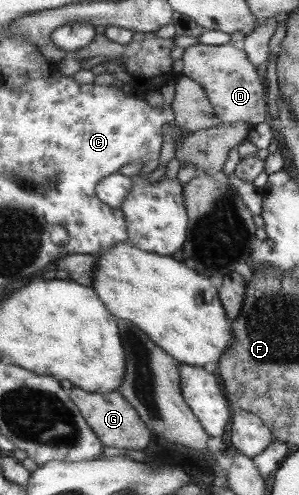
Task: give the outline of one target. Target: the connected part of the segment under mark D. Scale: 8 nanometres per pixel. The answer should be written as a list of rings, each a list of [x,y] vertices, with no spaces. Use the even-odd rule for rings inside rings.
[[[198,42],[184,49],[181,57],[183,70],[180,75],[195,80],[203,87],[221,123],[246,122],[252,128],[266,121],[266,103],[254,64],[250,65],[246,56],[244,50],[238,51],[228,43],[215,46]]]

